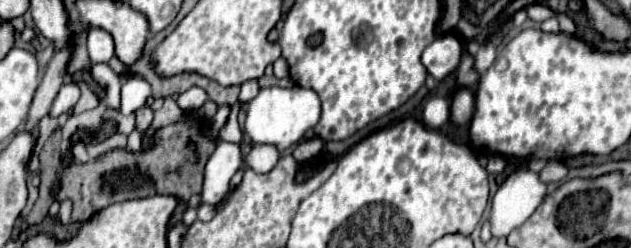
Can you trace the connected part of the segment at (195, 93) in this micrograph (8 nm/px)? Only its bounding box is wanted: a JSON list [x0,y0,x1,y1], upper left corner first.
[177,88,207,112]

